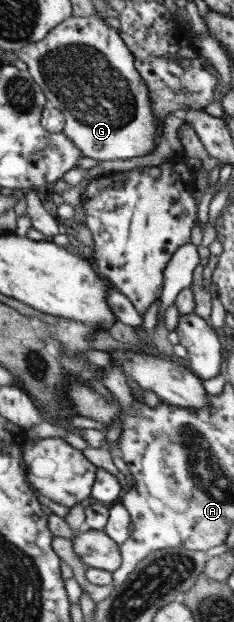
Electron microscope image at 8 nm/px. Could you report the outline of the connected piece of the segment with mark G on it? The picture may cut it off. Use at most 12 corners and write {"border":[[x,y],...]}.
{"border":[[70,16],[16,51],[95,161],[160,128],[117,30]]}

